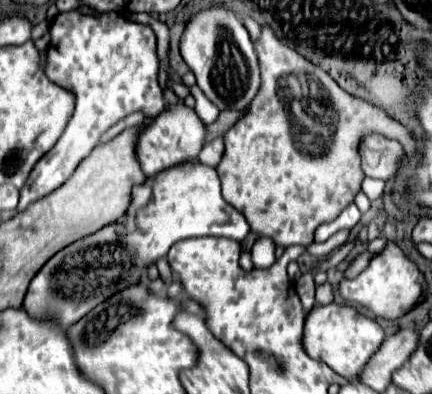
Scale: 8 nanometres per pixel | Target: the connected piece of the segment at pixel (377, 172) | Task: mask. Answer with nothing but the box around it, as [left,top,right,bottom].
[360,135,404,181]

